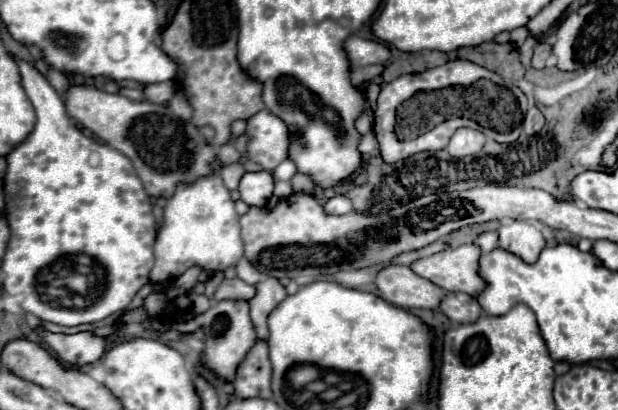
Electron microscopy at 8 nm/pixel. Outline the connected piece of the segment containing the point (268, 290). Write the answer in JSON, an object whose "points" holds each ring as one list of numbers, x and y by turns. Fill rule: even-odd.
{"points":[[266,278,256,284,256,294,254,294,254,298,248,300,248,304,250,304,250,316,252,316,252,324,254,324,258,338,262,338,262,340,268,338,266,316,286,296,288,296,286,288,282,286,282,282,278,278]]}

